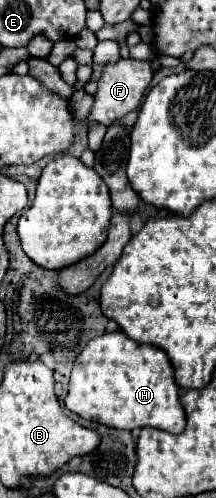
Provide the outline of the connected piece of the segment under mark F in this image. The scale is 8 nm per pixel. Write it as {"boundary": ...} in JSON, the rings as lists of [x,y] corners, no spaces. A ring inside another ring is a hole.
{"boundary":[[[119,58],[117,62],[107,64],[103,68],[101,78],[99,78],[99,88],[97,88],[97,94],[95,94],[95,104],[91,108],[89,118],[85,120],[85,126],[89,126],[89,122],[93,122],[93,120],[99,122],[99,124],[103,124],[103,126],[109,126],[111,122],[123,118],[125,114],[129,114],[131,110],[135,110],[141,104],[145,90],[149,88],[153,74],[155,74],[155,70],[153,70],[151,60]]]}

